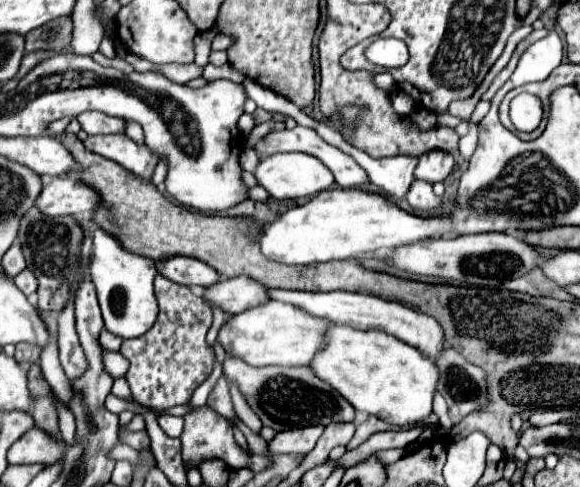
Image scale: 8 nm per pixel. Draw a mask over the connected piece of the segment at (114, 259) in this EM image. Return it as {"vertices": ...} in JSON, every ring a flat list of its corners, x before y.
{"vertices":[[95,229,93,233,93,255,91,255,91,281,97,291,99,307,103,313,105,327,123,337,139,337,151,325,155,323,157,317,157,301,153,295,153,279,157,275,155,261,143,255,135,255,127,251,117,237,103,229]]}

